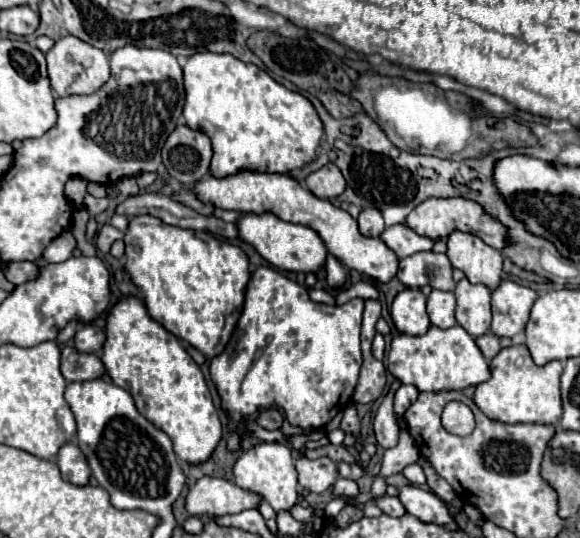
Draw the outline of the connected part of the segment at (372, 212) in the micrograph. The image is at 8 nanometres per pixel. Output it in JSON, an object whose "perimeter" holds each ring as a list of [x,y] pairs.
{"perimeter":[[[364,209],[358,217],[358,225],[360,233],[366,237],[380,237],[380,233],[384,231],[384,219],[378,209]]]}

